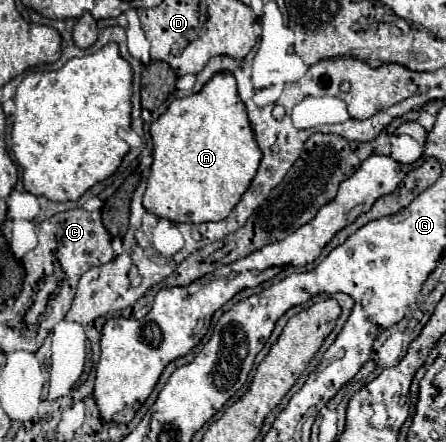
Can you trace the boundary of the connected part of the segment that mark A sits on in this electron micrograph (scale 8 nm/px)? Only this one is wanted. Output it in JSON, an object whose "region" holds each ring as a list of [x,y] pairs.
{"region":[[[228,72],[216,74],[202,88],[202,92],[174,100],[170,108],[150,126],[150,134],[154,142],[154,162],[142,204],[150,214],[166,218],[174,224],[202,224],[224,220],[248,190],[262,158],[246,116],[246,108],[236,92],[236,80]]]}

